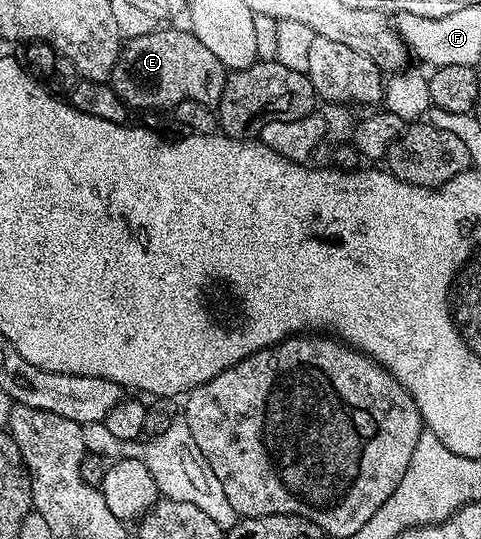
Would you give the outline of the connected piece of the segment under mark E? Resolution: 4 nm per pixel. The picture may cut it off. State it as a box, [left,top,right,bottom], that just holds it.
[109,30,228,111]

